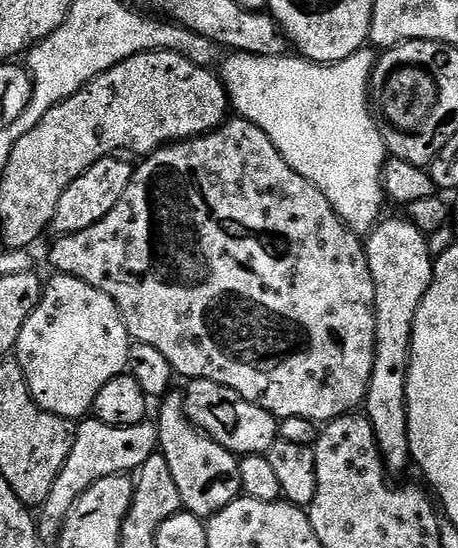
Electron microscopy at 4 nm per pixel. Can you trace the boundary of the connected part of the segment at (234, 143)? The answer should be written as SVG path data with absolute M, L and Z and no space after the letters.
M238 115L232 116L224 121L223 124L218 125L212 133L205 133L201 137L191 137L188 141L176 141L170 145L165 145L162 149L156 149L155 152L146 154L140 161L143 162L138 162L135 165L135 174L129 183L128 189L125 191L125 195L121 195L121 200L117 202L117 207L113 207L113 211L109 211L109 215L105 215L105 219L101 219L101 223L93 223L93 227L85 227L85 231L64 233L54 238L56 240L55 246L51 249L52 270L55 273L64 273L70 277L81 279L85 283L89 283L89 287L97 287L97 291L109 295L109 299L113 299L115 306L121 311L127 334L131 336L132 342L140 341L141 343L149 343L149 347L157 347L157 351L161 351L161 355L165 355L165 359L169 359L173 371L180 378L209 379L213 383L221 383L225 387L240 393L249 403L269 411L277 419L300 417L312 423L326 423L358 410L355 408L358 405L360 408L367 400L369 379L373 375L373 359L375 358L373 275L369 275L367 250L360 234L354 233L349 226L343 224L343 220L339 218L337 211L333 211L329 199L325 199L325 195L321 195L321 191L317 191L317 187L313 187L313 183L309 183L309 179L297 175L297 171L293 171L293 167L289 167L289 163L285 163L285 159L279 154L277 147L273 147L269 135L265 135L265 131L261 131L261 127L243 120Z

